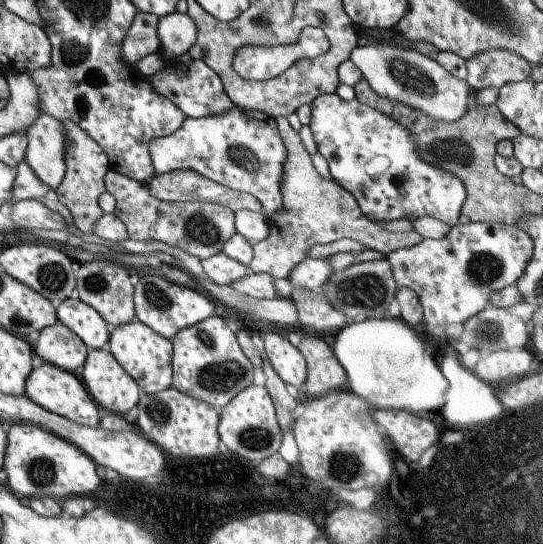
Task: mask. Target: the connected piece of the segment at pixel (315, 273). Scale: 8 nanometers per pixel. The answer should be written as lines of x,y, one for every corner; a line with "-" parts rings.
306,258
292,268
287,279
294,290
320,291
333,273
327,259

